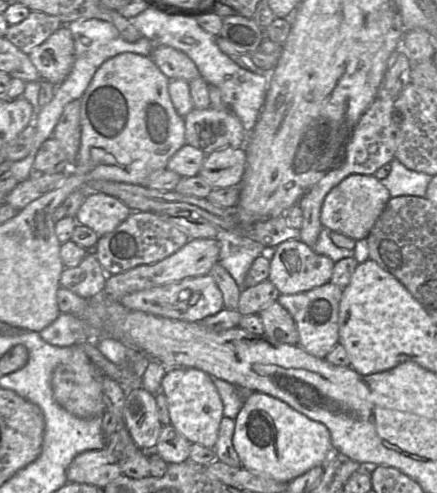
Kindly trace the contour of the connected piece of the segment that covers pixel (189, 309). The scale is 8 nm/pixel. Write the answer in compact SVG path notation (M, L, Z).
M210 274L134 292L122 297L120 302L131 310L187 322L200 322L224 309L222 292Z

